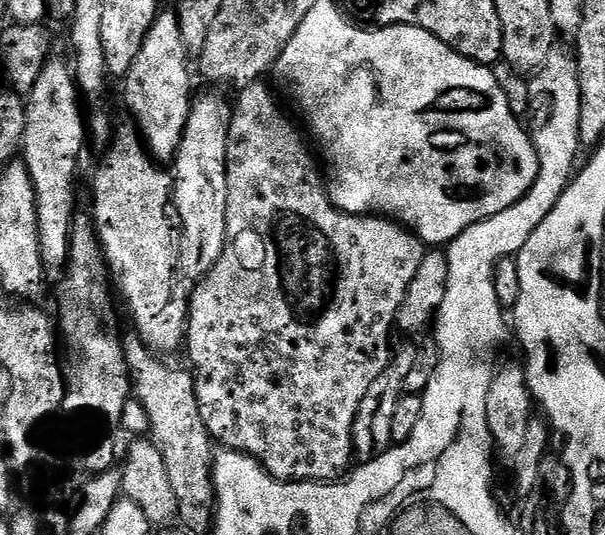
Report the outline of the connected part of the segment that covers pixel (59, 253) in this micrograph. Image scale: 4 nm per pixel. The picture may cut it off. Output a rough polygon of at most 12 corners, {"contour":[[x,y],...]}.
{"contour":[[70,63],[26,97],[21,159],[37,194],[44,269],[71,249],[89,129]]}

